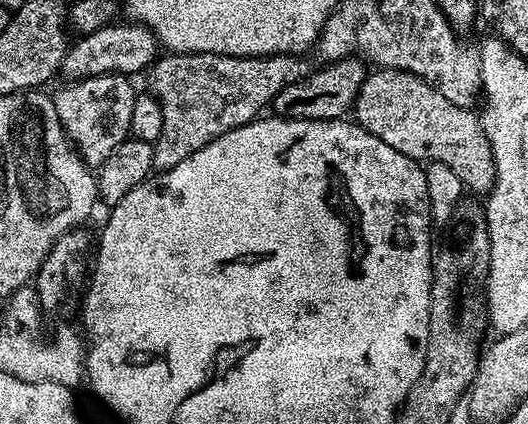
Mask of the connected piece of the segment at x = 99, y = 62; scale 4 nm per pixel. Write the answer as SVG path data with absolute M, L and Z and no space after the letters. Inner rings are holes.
M112 23L92 33L82 34L78 38L79 42L76 45L74 42L63 57L62 76L67 76L71 81L83 81L86 77L96 77L106 73L136 75L135 73L142 74L150 69L161 49L151 30L134 23L119 24Z

